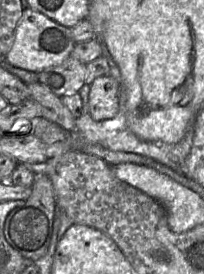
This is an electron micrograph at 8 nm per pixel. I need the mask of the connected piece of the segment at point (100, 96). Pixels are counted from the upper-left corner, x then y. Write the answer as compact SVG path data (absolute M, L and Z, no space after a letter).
M111 75L99 76L90 84L89 113L96 121L113 118L119 108L118 81Z

